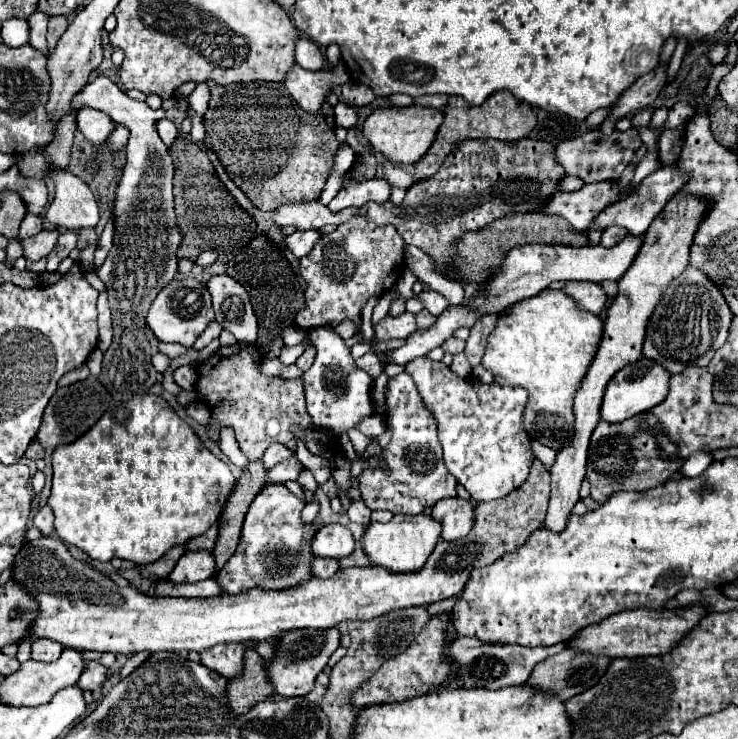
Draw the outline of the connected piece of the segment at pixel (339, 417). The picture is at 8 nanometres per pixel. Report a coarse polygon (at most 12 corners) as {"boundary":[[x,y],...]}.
{"boundary":[[332,326],[310,330],[300,376],[314,428],[338,438],[372,416],[372,378]]}

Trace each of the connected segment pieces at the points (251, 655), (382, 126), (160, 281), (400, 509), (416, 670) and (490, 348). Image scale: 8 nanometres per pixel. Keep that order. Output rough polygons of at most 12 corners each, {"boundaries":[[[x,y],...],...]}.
{"boundaries":[[[244,652],[244,670],[226,684],[236,714],[274,694],[264,660]],[[378,108],[362,134],[394,164],[430,148],[444,114]],[[108,76],[90,106],[130,130],[102,266],[114,340],[98,380],[126,402],[156,384],[146,314],[176,276],[174,164],[162,108]],[[408,374],[388,380],[392,440],[362,472],[370,510],[416,516],[458,482]],[[446,614],[350,692],[354,708],[428,694],[452,668]],[[562,290],[498,314],[482,366],[528,390],[522,426],[554,450],[602,320]]]}

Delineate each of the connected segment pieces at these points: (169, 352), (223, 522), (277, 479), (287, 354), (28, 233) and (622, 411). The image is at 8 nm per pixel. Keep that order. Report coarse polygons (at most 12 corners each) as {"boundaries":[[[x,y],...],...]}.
{"boundaries":[[[178,343],[159,344],[159,351],[170,358],[185,355],[190,349]],[[248,462],[218,520],[218,570],[236,552],[246,510],[264,474]],[[296,458],[284,460],[266,470],[268,484],[296,480],[300,464]],[[304,344],[294,348],[284,346],[280,354],[282,366],[294,364],[302,352]],[[28,214],[22,220],[18,238],[36,236],[44,228],[42,216]],[[642,356],[604,392],[600,418],[620,424],[666,398],[670,376]]]}

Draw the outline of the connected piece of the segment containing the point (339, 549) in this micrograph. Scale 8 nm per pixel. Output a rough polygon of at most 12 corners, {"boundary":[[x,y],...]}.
{"boundary":[[342,524],[322,526],[312,554],[342,560],[354,550],[354,536]]}

